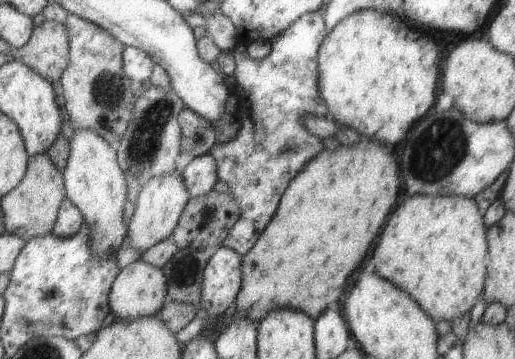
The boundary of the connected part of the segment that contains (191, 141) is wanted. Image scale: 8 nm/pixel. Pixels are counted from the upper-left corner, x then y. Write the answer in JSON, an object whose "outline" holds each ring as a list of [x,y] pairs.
{"outline":[[[184,108],[177,117],[181,127],[181,153],[200,157],[210,153],[215,146],[215,131],[210,121]]]}

